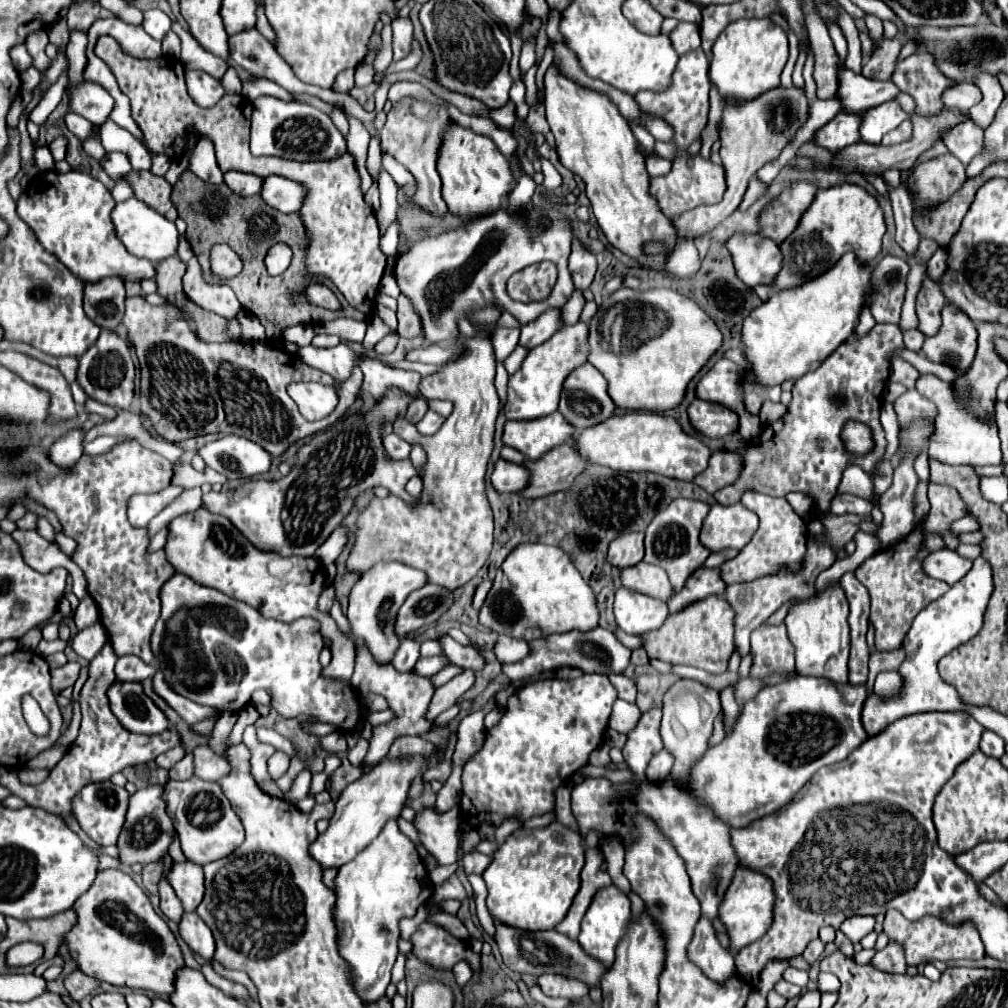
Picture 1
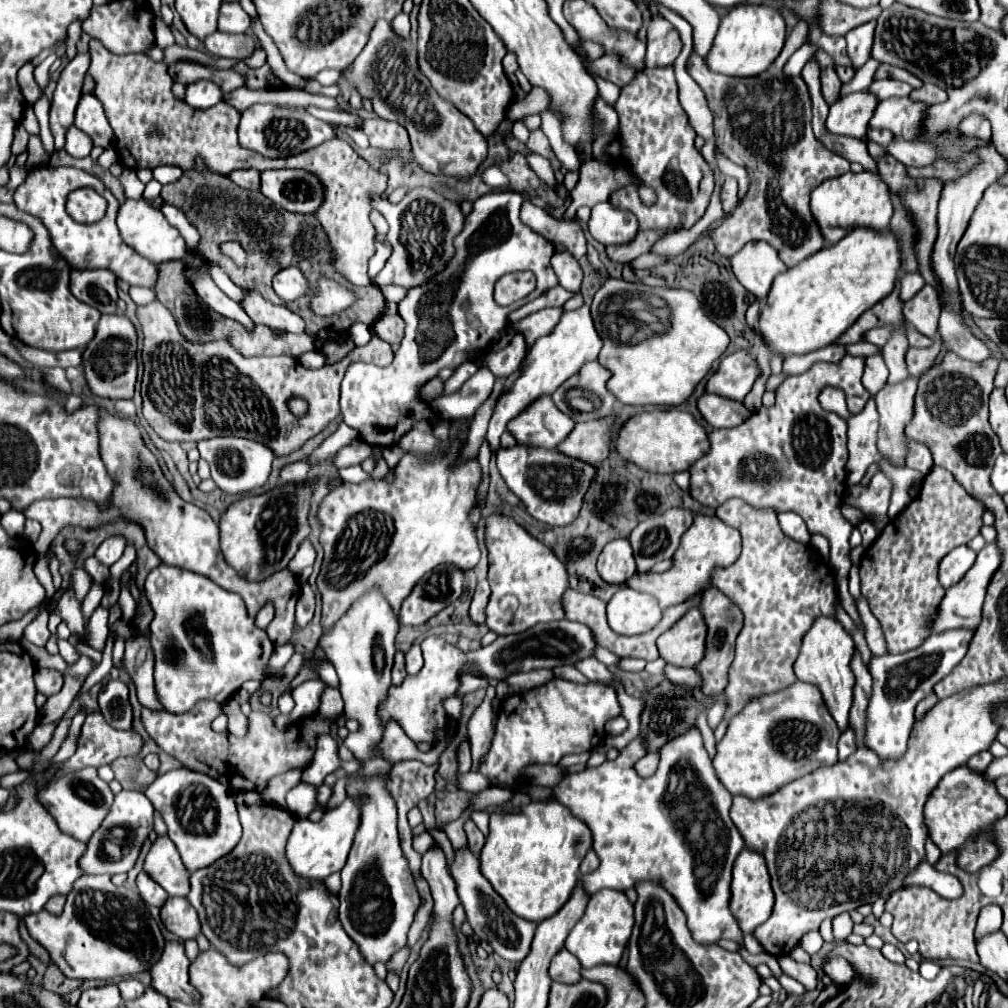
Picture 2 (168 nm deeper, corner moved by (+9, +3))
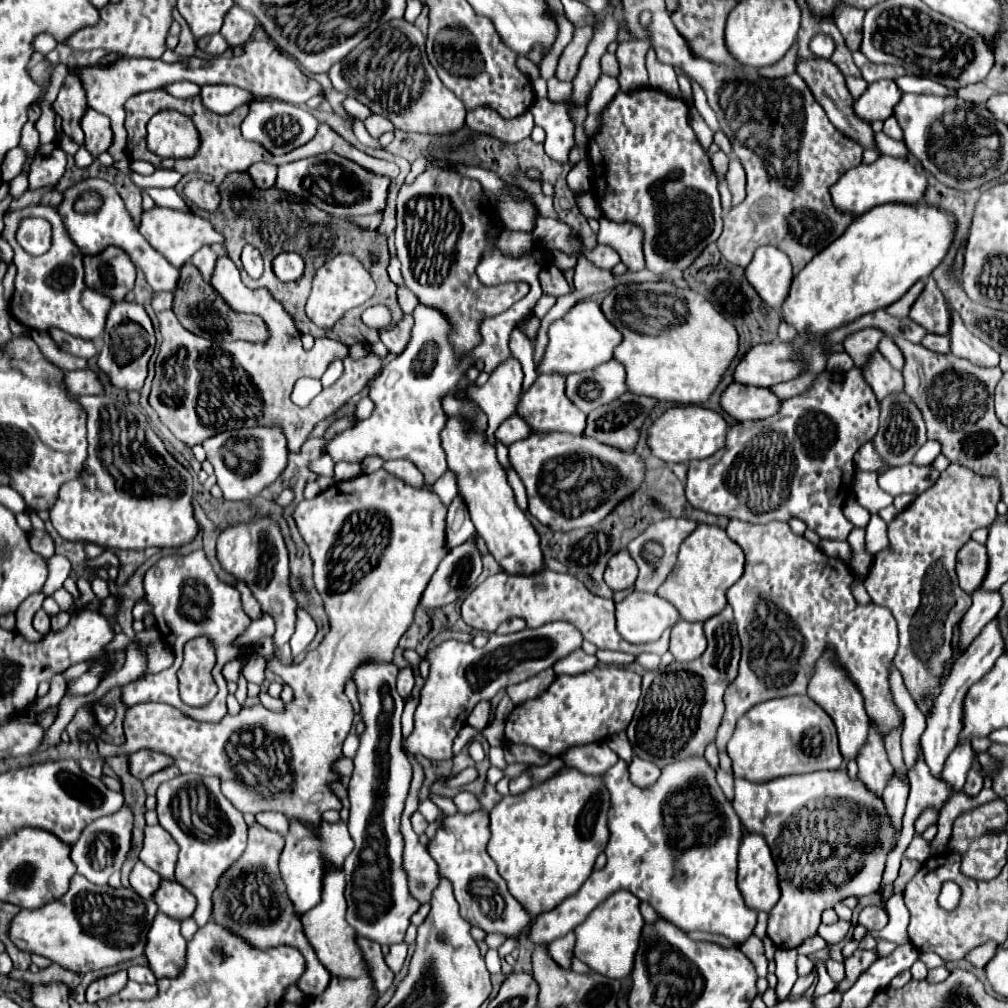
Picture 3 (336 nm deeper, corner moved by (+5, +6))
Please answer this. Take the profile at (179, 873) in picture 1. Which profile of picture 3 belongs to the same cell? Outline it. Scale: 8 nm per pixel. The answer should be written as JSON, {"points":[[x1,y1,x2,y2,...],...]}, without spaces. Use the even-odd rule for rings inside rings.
{"points":[[145,827,145,839,143,849,139,853,139,859,153,871,161,875,161,879,175,879,175,859,179,853,179,845,163,827]]}

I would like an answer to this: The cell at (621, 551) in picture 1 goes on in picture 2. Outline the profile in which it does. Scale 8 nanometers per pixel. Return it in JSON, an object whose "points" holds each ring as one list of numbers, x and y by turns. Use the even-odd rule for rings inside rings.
{"points":[[627,538,609,542,599,556,597,570,607,584,625,584,635,574,633,550]]}

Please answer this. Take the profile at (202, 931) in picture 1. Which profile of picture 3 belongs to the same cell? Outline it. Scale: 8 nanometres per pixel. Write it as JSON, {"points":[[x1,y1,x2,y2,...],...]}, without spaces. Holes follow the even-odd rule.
{"points":[[161,881,153,899,159,911,169,915,171,919,183,921,189,919,195,911,195,897,177,881]]}

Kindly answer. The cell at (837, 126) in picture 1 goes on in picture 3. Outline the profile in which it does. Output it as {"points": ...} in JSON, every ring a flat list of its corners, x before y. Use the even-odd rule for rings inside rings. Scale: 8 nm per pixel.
{"points":[[875,81,853,103,853,111,859,119,873,123,885,121,893,115,893,105,901,99,901,91,893,81]]}

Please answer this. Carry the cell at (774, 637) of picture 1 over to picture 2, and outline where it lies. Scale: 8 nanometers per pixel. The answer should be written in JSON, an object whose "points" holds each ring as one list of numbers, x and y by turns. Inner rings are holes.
{"points":[[735,498,719,506,717,516,727,526,739,530,743,538,743,552,735,566,715,574,715,588,743,612,743,628,737,636,729,684,723,690,727,702,723,720,729,722,753,698,779,692,797,682,793,664,799,656,801,640,819,616,835,618,839,594,829,562,811,544,801,544,785,536,773,510,751,510,751,506]]}

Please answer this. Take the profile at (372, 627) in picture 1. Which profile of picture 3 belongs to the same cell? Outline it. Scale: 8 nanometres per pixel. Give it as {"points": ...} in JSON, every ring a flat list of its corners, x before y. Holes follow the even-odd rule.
{"points":[[393,661,359,663,351,677,357,685,365,729,359,735,359,749,353,759,355,769,349,781,349,833,355,849,343,865,347,877,347,923,357,935,379,945,393,945,405,939,411,915,421,905,411,895,407,871,403,871,403,835,399,831,399,819,411,783,411,763,401,749,401,713,405,703,395,689,397,667]]}

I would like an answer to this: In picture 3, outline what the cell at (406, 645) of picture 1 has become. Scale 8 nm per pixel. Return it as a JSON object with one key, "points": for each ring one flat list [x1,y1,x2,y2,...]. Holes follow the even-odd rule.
{"points":[[401,667,399,669,399,675,397,675,397,693,401,695,401,697,407,697,409,693,411,693,411,689,413,689,413,671,409,669,409,667]]}

